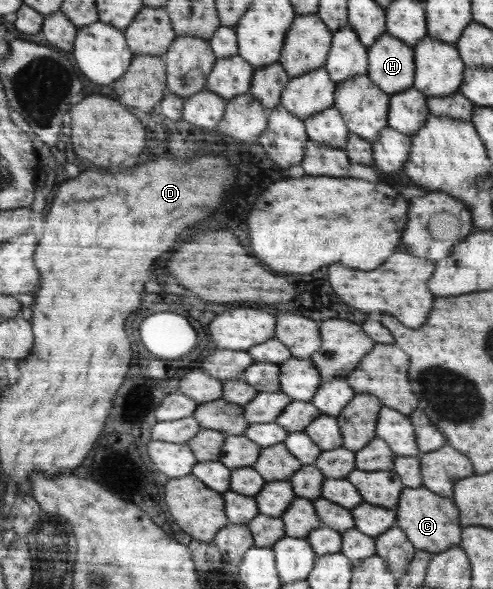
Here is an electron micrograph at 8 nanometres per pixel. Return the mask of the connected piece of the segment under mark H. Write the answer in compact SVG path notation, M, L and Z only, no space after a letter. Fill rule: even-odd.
M390 34L380 35L368 51L368 76L387 95L399 94L414 87L415 50L404 40Z

